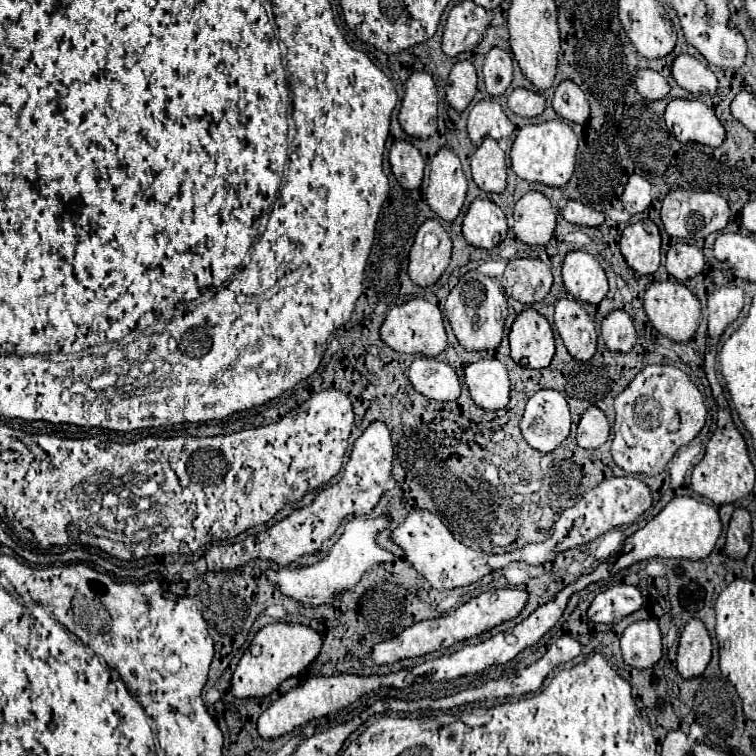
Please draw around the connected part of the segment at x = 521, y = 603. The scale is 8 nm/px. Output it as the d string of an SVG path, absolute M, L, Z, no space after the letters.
M489 589L447 615L413 623L401 635L375 645L371 659L375 665L385 665L385 663L395 663L395 661L409 659L409 657L421 657L427 653L435 653L441 647L445 649L445 647L451 647L453 643L477 637L477 635L493 629L495 625L501 625L503 621L517 617L521 613L521 609L525 607L525 603L527 603L527 593L521 589Z

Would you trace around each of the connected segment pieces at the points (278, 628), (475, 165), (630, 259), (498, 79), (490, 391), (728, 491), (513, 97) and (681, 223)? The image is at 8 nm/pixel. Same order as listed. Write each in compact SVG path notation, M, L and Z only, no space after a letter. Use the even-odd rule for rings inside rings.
M271 623L265 625L253 639L253 645L261 647L261 653L253 657L249 651L241 657L239 665L233 671L231 679L231 693L239 699L253 699L253 697L267 697L275 691L285 679L299 675L319 653L321 637L305 625L287 625L287 623Z
M485 137L485 141L477 147L475 155L471 157L471 173L479 189L487 193L501 193L505 189L507 185L505 153L495 139Z
M651 219L629 225L621 235L619 247L627 265L639 275L653 275L657 271L661 257L661 235Z
M493 47L485 55L485 63L483 63L483 79L487 93L493 97L503 95L511 85L511 75L513 75L511 55L501 47Z
M481 359L465 367L465 383L471 399L489 411L503 409L509 403L507 367L497 359Z
M722 409L718 413L717 431L709 439L703 459L693 467L691 489L711 499L715 505L725 505L747 497L753 491L753 483L755 483L755 469L751 465L747 445L741 433L737 431L729 410Z
M513 89L507 97L507 107L519 117L537 117L545 109L545 99L529 89Z
M673 187L665 199L663 199L663 207L661 207L661 221L665 231L671 237L679 237L685 241L695 241L699 237L707 237L709 233L721 231L727 221L729 221L729 205L727 201L719 195L719 193L711 193L711 191L685 191L679 187Z

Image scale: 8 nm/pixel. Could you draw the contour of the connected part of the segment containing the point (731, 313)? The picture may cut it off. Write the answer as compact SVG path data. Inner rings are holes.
M727 285L713 291L707 297L707 313L709 313L709 341L717 345L721 333L731 325L743 307L743 289L737 285Z

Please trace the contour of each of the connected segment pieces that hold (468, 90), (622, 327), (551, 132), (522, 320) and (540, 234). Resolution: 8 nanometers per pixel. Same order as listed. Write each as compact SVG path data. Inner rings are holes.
M457 61L447 77L447 103L455 111L463 111L477 93L477 71L471 61Z
M621 309L611 311L603 319L603 323L601 323L601 337L603 337L605 345L611 351L617 351L617 353L629 353L633 349L635 341L637 341L637 333L635 333L633 321Z
M557 119L557 121L525 125L517 133L509 157L511 157L511 169L517 177L525 181L537 181L537 183L561 187L573 175L575 155L577 155L577 137L565 121Z
M525 309L509 331L511 359L527 369L543 369L555 355L553 331L549 321L535 309Z
M539 191L525 193L515 205L515 235L527 245L547 245L555 229L555 209Z

